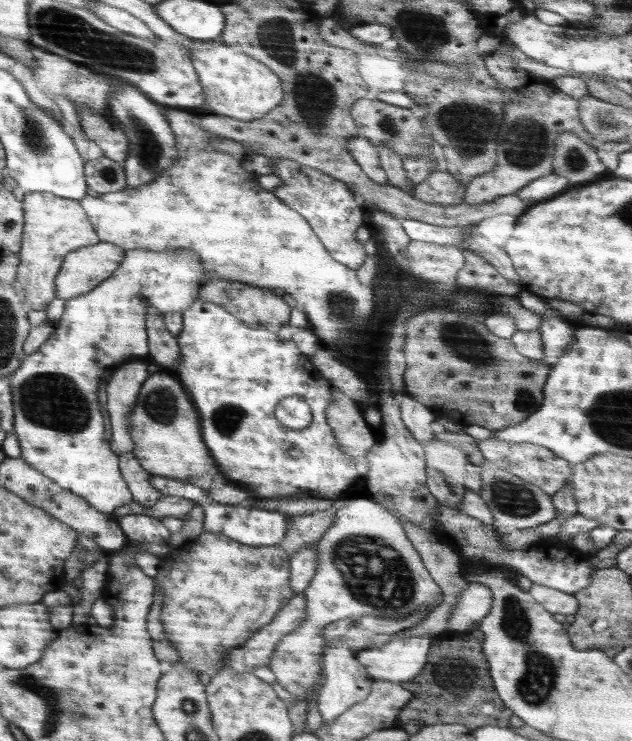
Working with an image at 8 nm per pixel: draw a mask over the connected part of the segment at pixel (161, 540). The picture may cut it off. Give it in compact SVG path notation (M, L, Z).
M128 514L120 517L118 521L128 540L136 542L167 544L172 533L160 519L145 514Z

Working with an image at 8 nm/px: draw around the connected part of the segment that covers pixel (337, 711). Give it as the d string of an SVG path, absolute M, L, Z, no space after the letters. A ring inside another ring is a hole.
M332 639L330 648L323 653L323 671L326 674L324 684L319 690L318 710L323 722L333 724L346 710L354 704L362 702L371 691L374 679L366 672L366 669L357 661L356 655L350 650L348 644L340 644L338 639Z

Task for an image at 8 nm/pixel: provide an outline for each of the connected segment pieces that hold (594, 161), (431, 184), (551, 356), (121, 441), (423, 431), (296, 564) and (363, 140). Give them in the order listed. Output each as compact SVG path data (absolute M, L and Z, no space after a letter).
M573 132L558 135L552 157L553 172L568 178L570 188L598 180L606 165L600 160L596 145L590 145Z
M447 169L432 171L424 182L417 184L410 192L410 196L416 197L427 203L440 205L453 205L464 202L464 191L466 186L450 176Z
M524 290L518 296L523 308L542 317L539 332L543 341L544 358L541 361L548 365L556 364L562 351L573 343L573 328L575 325L572 321L561 317L540 297L529 294L528 291Z
M134 358L122 362L108 382L108 413L112 429L109 442L117 455L134 450L134 442L128 434L127 417L134 409L138 393L148 376L148 358Z
M405 394L404 398L400 400L400 410L404 426L420 444L425 445L434 439L431 424L435 420L436 414L432 412L431 408Z
M318 542L302 546L299 552L289 558L290 564L290 588L292 594L300 594L308 586L308 583L316 576L316 556Z
M360 134L354 135L348 139L348 152L368 178L380 185L388 185L388 178L380 166L378 149L370 140Z

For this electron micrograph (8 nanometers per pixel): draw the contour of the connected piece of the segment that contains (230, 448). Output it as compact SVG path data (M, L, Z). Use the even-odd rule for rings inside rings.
M197 299L195 302L192 302L192 304L188 306L188 309L184 310L182 314L182 331L178 334L176 339L178 349L180 350L180 357L178 357L178 368L174 368L173 373L178 380L184 384L184 390L188 392L191 398L191 404L199 415L202 440L208 447L212 458L215 459L219 473L225 476L227 480L232 480L234 484L238 484L238 486L250 490L254 497L288 498L288 496L304 496L333 501L340 499L342 492L346 492L348 488L352 488L353 483L360 473L360 469L354 460L350 460L350 458L340 450L340 446L338 446L338 442L336 442L336 436L334 436L334 432L332 432L332 428L330 424L328 424L328 420L326 420L325 411L332 398L332 385L328 385L331 383L319 373L319 370L312 364L310 359L298 350L292 340L286 340L286 342L276 340L277 334L268 331L264 326L262 326L262 328L260 328L260 326L258 326L258 328L250 328L248 324L244 323L240 318L236 318L236 316L227 312L218 304ZM287 396L300 396L306 399L306 403L310 406L313 413L312 422L310 422L310 425L306 426L306 428L302 428L302 430L292 430L292 428L284 426L278 418L274 417L278 402Z

